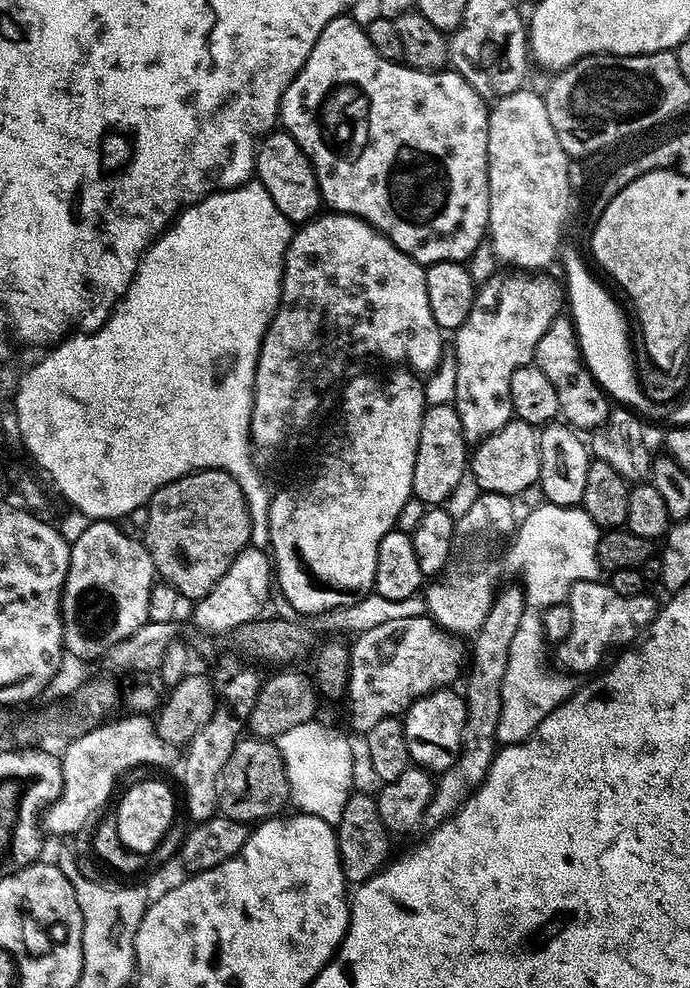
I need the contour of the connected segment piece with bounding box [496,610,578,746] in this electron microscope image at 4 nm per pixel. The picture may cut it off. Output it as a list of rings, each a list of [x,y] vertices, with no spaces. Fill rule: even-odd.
[[[525,610],[510,642],[510,662],[506,662],[506,670],[502,674],[502,710],[498,714],[497,745],[520,744],[530,739],[536,727],[578,691],[575,675],[555,667],[548,668],[544,661],[544,647],[544,627],[540,624],[539,615]]]

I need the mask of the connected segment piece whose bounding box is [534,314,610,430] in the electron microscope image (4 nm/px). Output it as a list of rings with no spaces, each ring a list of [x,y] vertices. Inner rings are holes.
[[[561,314],[554,318],[554,322],[550,322],[546,334],[538,338],[534,363],[538,370],[542,370],[542,374],[546,374],[550,386],[554,386],[558,394],[560,416],[571,427],[591,430],[599,424],[604,424],[610,411],[610,397],[584,361],[584,352],[580,349],[580,339],[576,333],[576,321],[571,315]]]

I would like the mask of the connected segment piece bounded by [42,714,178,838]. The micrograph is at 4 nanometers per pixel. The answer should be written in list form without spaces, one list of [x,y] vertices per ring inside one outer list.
[[[124,714],[121,720],[109,719],[97,723],[89,732],[69,739],[60,765],[64,775],[62,794],[53,802],[42,817],[42,828],[49,837],[69,838],[80,832],[88,823],[93,823],[92,815],[108,800],[108,791],[116,784],[116,779],[131,768],[149,764],[152,768],[168,768],[177,763],[178,748],[158,734],[155,719],[148,714]]]

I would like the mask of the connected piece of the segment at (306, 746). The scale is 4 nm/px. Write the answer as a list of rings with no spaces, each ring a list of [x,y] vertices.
[[[313,718],[286,730],[274,742],[286,770],[288,794],[306,816],[322,818],[322,822],[335,825],[342,818],[342,810],[354,791],[352,785],[352,744],[340,732],[319,724]]]

